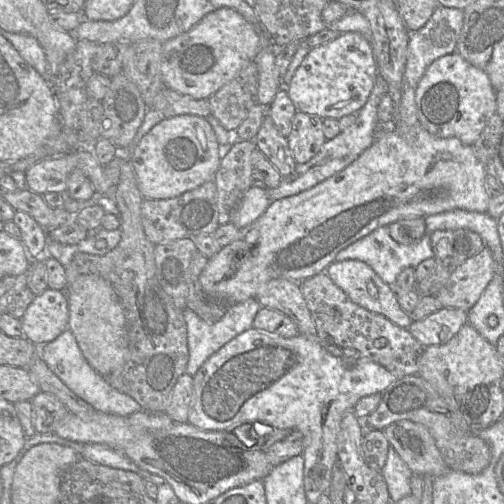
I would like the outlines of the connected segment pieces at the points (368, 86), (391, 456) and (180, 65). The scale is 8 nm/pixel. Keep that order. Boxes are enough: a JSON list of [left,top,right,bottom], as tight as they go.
[[283,32,378,119],[380,445,413,502],[160,7,262,99]]

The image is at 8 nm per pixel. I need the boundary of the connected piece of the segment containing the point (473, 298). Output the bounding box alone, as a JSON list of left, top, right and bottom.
[436,246,494,311]

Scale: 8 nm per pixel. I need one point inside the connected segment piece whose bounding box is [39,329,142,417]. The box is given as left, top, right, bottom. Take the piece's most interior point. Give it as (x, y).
(63, 356)

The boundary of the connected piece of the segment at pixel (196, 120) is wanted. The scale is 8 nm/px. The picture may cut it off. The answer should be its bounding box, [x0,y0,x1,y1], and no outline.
[128,114,226,199]

